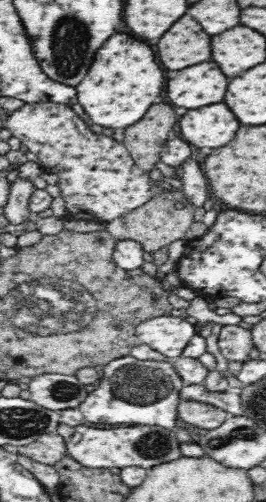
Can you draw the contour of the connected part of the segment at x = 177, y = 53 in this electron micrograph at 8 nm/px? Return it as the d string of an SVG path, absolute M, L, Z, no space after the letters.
M182 16L158 42L158 58L168 70L182 70L210 60L210 36L192 16Z

